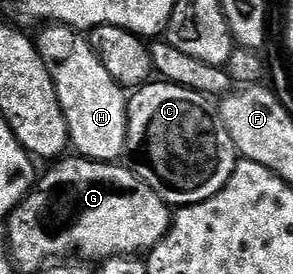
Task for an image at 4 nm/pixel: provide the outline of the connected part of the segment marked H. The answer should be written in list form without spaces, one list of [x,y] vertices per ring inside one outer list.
[[[54,23],[51,25],[44,25],[39,28],[40,36],[35,36],[34,42],[38,53],[42,57],[42,61],[46,65],[46,69],[52,75],[52,80],[56,86],[56,92],[58,93],[58,101],[62,105],[62,113],[66,117],[66,125],[68,126],[68,137],[71,146],[76,147],[75,154],[77,156],[91,159],[98,163],[116,163],[119,160],[120,154],[125,154],[128,146],[128,101],[129,96],[126,94],[125,88],[120,87],[115,81],[114,77],[110,77],[110,73],[106,73],[106,68],[102,66],[102,61],[98,61],[98,57],[94,53],[94,49],[90,49],[87,38],[81,32],[77,31],[74,27],[67,27],[65,23]]]

